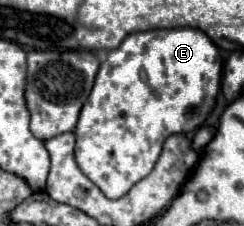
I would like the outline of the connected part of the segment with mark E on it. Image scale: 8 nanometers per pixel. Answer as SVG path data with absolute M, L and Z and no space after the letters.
M194 28L147 30L129 34L121 42L121 46L111 50L107 60L101 64L95 78L95 86L81 108L81 116L75 128L75 160L83 174L91 182L95 182L107 198L121 198L123 194L127 194L133 184L137 184L153 170L161 154L163 140L167 136L189 134L197 130L207 118L207 114L213 110L221 84L221 66L223 62L217 46L204 32Z

